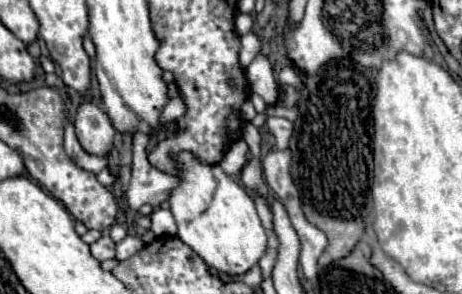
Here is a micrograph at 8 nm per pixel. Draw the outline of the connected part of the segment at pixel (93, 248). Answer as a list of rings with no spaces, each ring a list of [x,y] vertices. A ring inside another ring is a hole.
[[[102,235],[96,243],[90,245],[90,253],[102,261],[102,259],[114,259],[114,241],[108,235]]]

